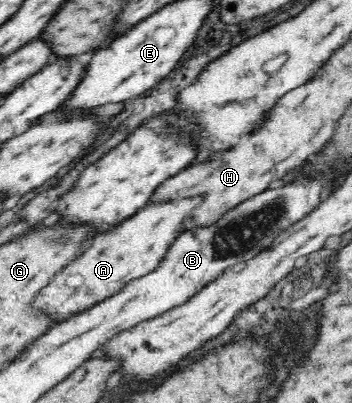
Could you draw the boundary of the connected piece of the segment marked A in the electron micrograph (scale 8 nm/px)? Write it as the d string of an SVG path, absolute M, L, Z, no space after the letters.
M195 195L161 203L150 201L137 213L91 239L84 252L58 271L51 283L38 293L32 306L48 313L54 325L67 319L69 315L85 311L119 293L131 280L155 271L171 244L185 231L182 225L187 216L190 216L203 200L204 195Z

